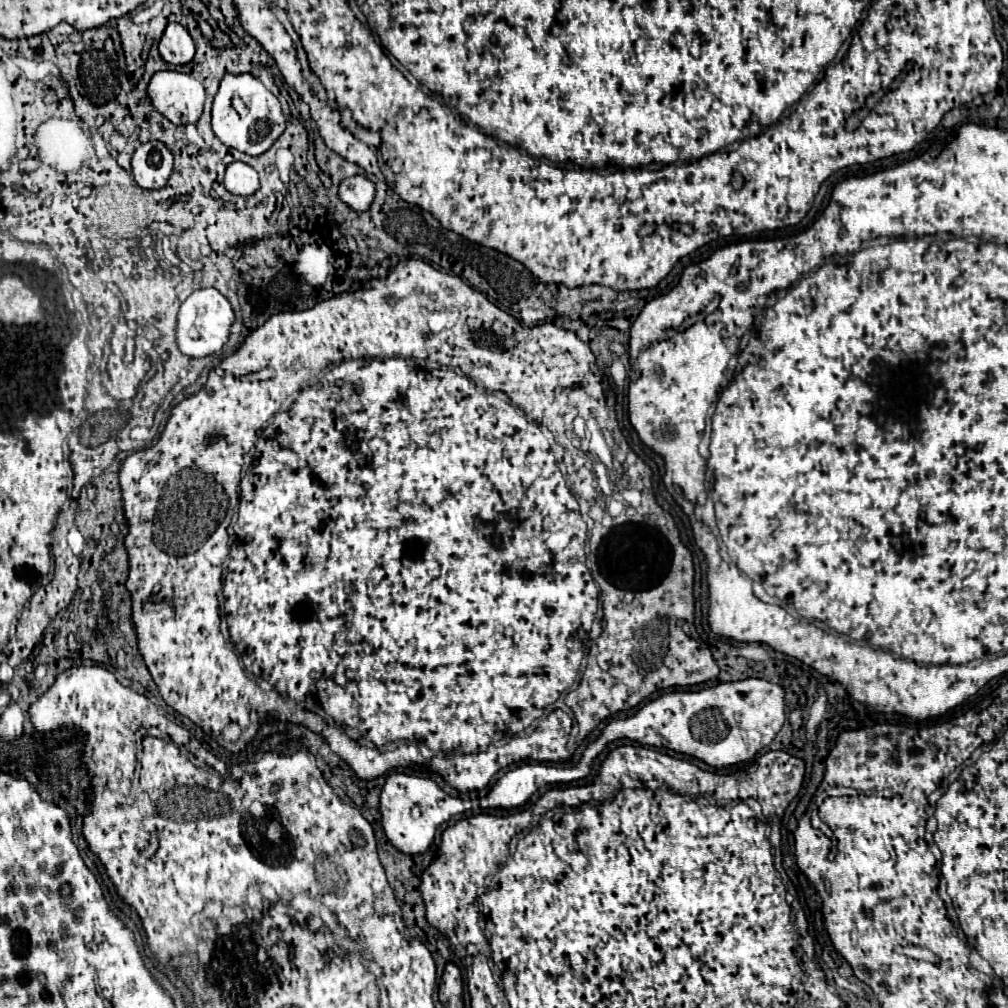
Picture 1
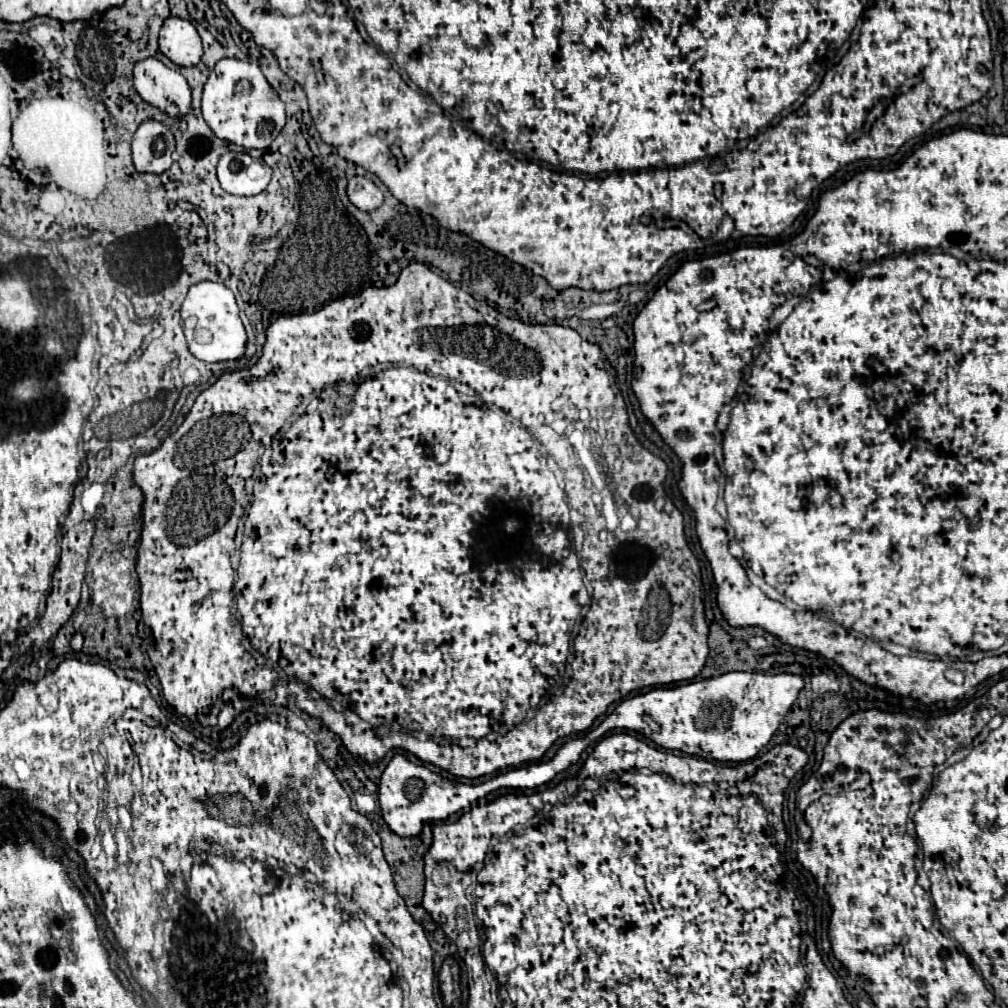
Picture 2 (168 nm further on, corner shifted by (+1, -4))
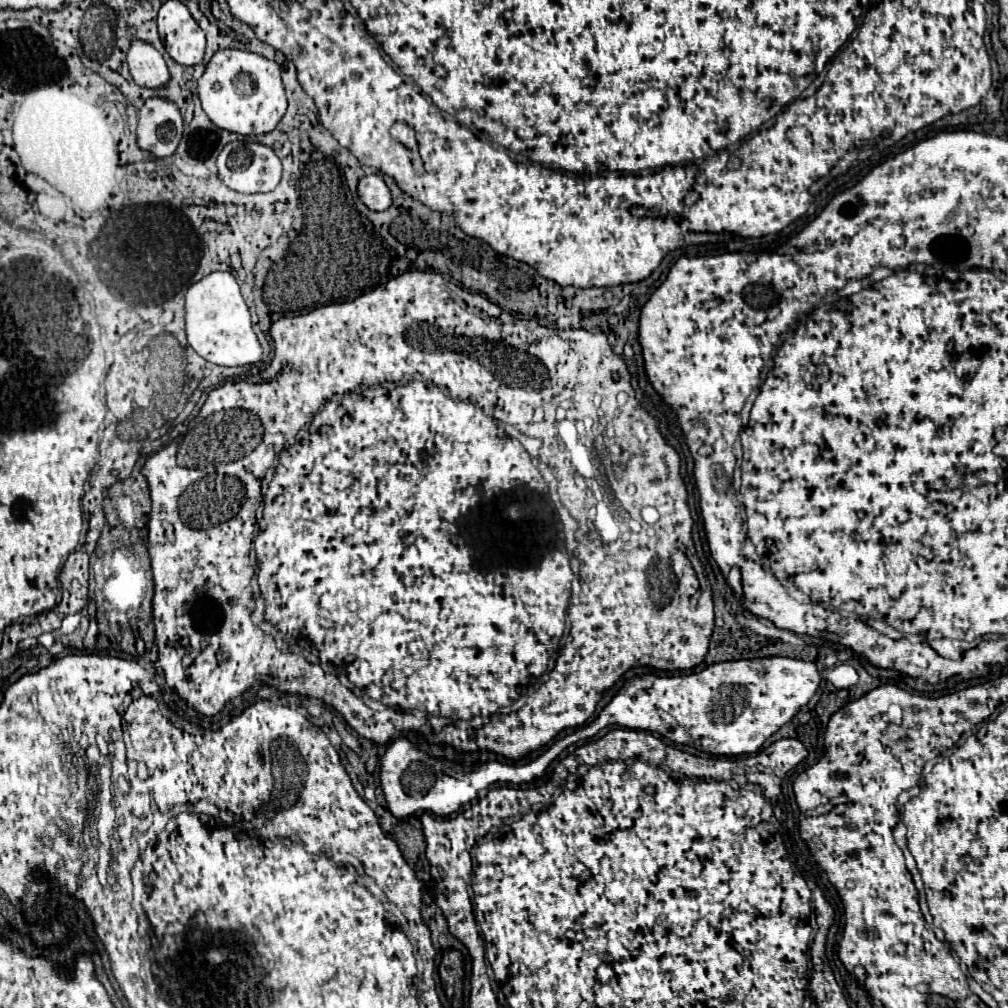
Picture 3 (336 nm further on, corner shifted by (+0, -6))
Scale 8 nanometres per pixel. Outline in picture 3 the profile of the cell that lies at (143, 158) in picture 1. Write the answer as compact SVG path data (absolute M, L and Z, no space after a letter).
M150 98L138 112L136 144L140 150L150 152L154 158L162 160L176 152L182 138L182 116L176 104Z

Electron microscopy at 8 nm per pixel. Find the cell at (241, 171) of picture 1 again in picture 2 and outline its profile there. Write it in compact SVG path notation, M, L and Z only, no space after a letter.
M227 150L217 164L221 188L237 196L255 196L267 188L273 168L263 160L251 158L245 150Z

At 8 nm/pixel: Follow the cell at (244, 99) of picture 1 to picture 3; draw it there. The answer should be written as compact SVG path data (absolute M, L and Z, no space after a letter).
M218 50L198 80L198 96L212 124L242 136L262 136L272 132L286 112L280 66L246 50Z

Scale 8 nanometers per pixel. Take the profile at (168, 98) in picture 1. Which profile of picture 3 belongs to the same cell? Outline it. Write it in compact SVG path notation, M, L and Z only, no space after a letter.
M132 42L128 66L134 82L142 88L164 88L170 82L170 70L162 54L148 42Z

